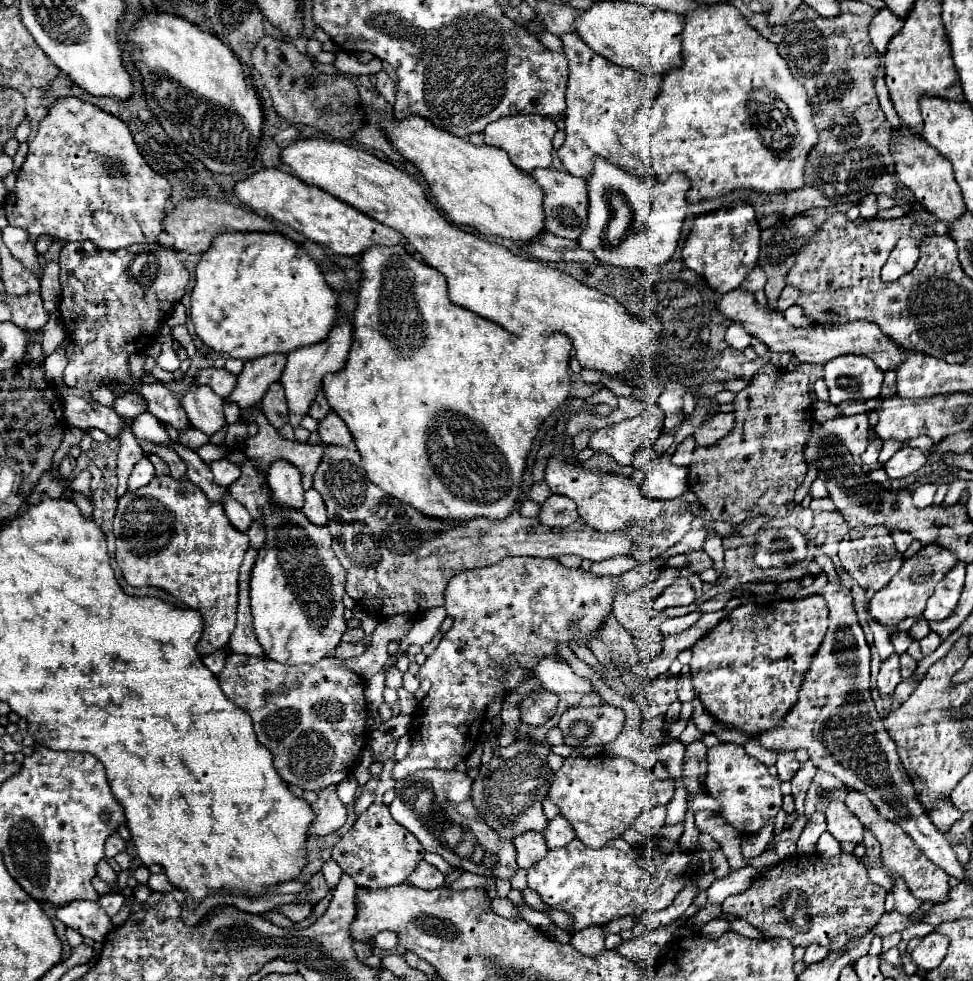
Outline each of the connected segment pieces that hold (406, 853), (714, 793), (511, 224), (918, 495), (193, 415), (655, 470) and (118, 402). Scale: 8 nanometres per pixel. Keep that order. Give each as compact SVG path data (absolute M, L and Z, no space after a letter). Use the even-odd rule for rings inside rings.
M372 804L344 834L344 838L336 844L332 852L332 860L338 862L342 872L350 874L354 882L362 888L380 890L388 886L398 886L408 880L408 876L416 870L416 866L424 860L424 848L420 846L414 834L408 834L404 826L400 826L386 804Z
M720 744L708 752L706 792L722 804L720 816L732 824L740 834L760 832L766 822L774 820L782 808L780 780L768 774L768 768L756 758L748 756L742 744Z
M420 116L410 120L380 118L380 128L384 128L398 152L424 174L438 206L454 224L472 226L484 236L508 238L518 246L530 244L546 232L542 188L528 172L518 170L504 150L474 146L464 138L438 130Z
M934 484L918 486L918 488L912 492L912 498L914 498L914 506L916 506L916 508L926 508L926 506L930 506L932 500L934 500Z
M190 386L182 398L182 406L190 424L202 430L206 436L212 436L226 426L224 400L208 390L208 386Z
M656 462L656 464L652 464L650 470L646 472L644 484L642 484L640 488L636 484L636 488L638 488L638 492L641 491L640 494L642 493L643 496L652 498L652 500L656 500L656 502L672 502L672 500L678 500L678 496L682 496L682 494L688 490L688 468L676 466L676 464L672 464L672 462Z
M126 394L124 398L116 398L114 400L114 410L120 416L136 418L136 416L148 412L148 406L146 406L146 400L140 394Z

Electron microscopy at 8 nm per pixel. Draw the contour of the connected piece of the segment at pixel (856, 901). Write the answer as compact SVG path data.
M838 854L834 858L822 856L792 856L780 860L776 866L760 872L760 876L742 894L730 896L722 902L722 912L726 916L738 916L748 924L760 928L768 938L782 936L792 942L792 946L808 946L816 942L828 950L842 950L842 946L854 938L860 938L872 930L878 918L884 914L886 890L870 882L866 866L854 854Z

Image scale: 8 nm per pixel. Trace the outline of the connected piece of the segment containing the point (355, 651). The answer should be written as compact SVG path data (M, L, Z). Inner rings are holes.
M342 642L336 650L334 650L334 656L336 658L342 658L342 660L348 660L348 658L356 658L364 652L364 644L346 644Z

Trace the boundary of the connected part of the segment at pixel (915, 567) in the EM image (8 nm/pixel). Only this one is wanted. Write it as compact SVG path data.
M930 544L930 546L924 546L916 556L904 560L904 566L900 568L900 574L896 574L896 578L892 578L892 582L888 586L884 586L884 590L878 590L874 594L874 598L870 600L870 616L882 624L882 626L896 626L900 620L904 618L910 618L910 616L922 616L924 608L926 608L926 602L928 598L932 596L932 590L934 586L944 578L944 574L956 564L956 554L942 548L942 546L936 546L936 544Z

